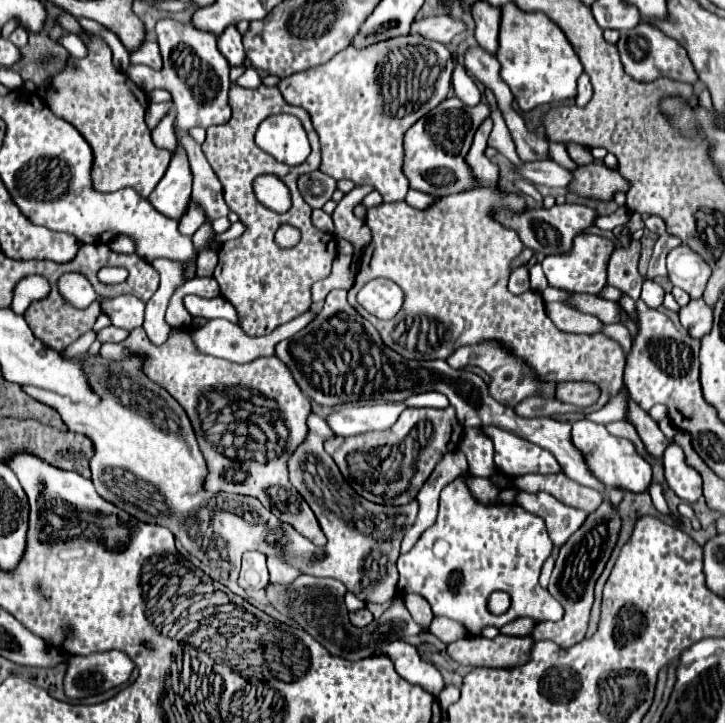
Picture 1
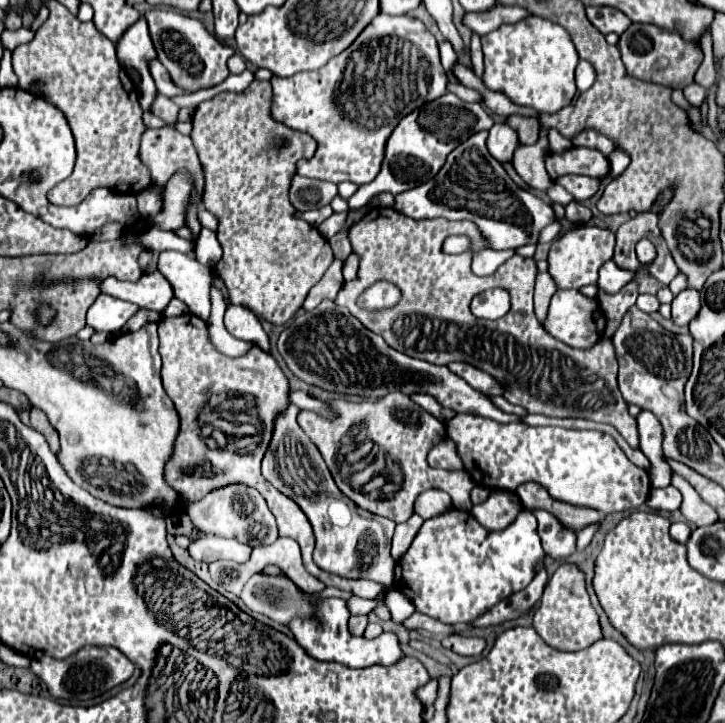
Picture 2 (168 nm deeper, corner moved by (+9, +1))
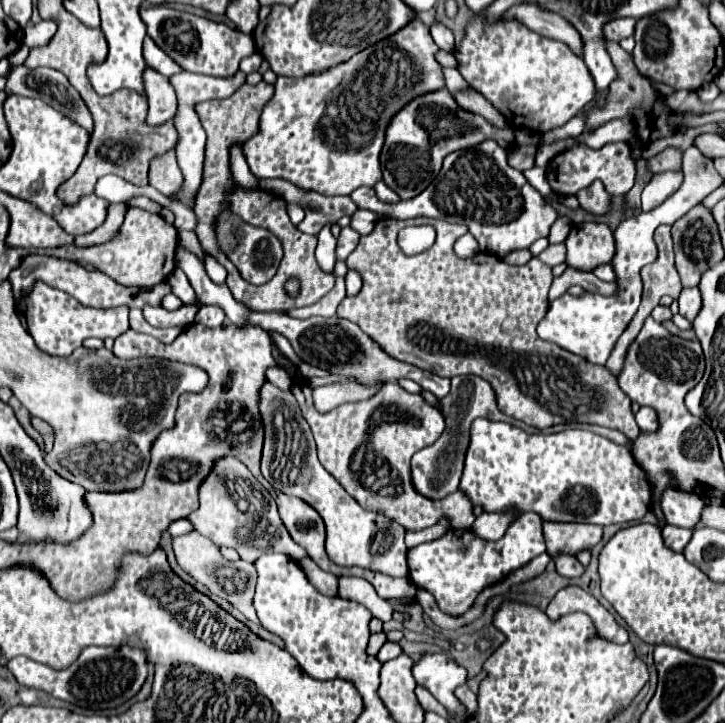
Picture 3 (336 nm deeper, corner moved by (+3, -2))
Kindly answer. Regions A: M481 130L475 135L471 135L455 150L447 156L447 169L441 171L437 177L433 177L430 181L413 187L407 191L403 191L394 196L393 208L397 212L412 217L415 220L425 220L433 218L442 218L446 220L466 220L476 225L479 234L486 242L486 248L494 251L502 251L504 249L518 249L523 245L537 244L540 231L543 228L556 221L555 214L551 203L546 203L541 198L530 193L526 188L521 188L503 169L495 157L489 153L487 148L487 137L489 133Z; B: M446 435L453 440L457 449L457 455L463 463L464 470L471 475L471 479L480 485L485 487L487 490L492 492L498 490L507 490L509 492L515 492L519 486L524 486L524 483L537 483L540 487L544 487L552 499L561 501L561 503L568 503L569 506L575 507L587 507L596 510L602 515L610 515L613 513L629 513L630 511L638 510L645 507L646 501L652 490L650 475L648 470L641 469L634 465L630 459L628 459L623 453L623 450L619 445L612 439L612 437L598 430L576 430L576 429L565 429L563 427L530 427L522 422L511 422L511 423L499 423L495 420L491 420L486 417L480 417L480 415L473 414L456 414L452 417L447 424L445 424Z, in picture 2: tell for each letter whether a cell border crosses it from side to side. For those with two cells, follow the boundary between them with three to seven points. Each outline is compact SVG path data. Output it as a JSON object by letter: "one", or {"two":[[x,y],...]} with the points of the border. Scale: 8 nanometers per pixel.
{"A":"one","B":"one"}

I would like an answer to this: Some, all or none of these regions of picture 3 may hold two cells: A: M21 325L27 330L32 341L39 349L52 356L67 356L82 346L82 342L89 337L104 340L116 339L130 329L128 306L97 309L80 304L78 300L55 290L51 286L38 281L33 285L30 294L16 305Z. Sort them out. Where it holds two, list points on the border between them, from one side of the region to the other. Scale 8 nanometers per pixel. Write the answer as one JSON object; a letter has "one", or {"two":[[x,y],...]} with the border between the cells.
{"A":"one"}

